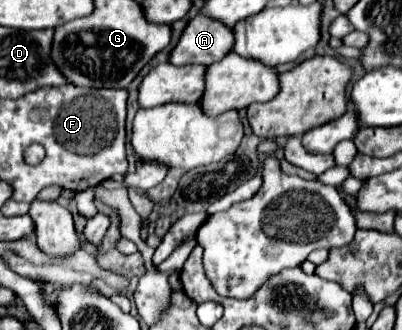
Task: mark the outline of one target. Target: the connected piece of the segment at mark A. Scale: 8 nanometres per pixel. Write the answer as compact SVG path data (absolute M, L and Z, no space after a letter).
M195 16L185 26L177 46L171 50L169 62L175 66L185 64L209 66L221 60L229 52L229 46L233 46L231 28L217 20Z

